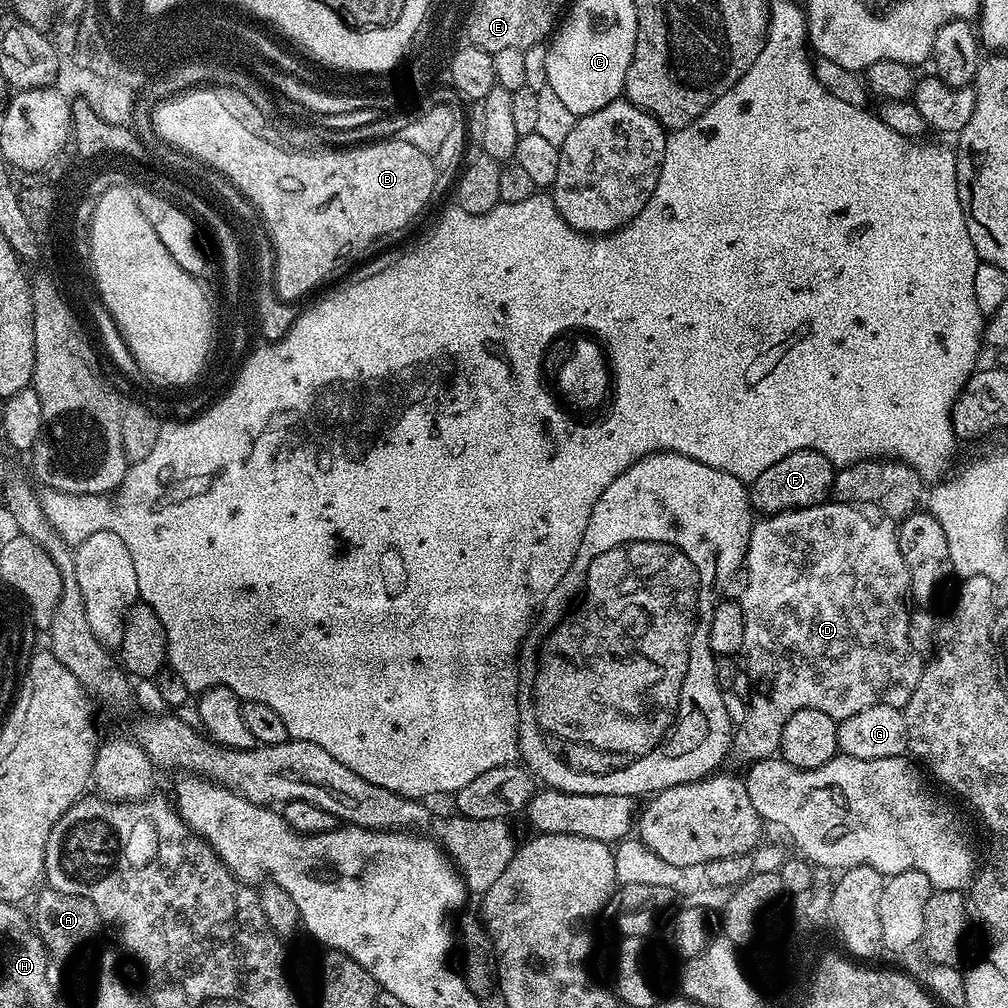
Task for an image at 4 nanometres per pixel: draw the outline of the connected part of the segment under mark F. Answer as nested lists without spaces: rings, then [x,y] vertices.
[[[798,450],[782,458],[749,485],[749,500],[755,511],[772,515],[790,508],[804,508],[806,505],[823,504],[832,496],[832,483],[836,481],[837,469],[826,458],[826,454],[810,450]]]

